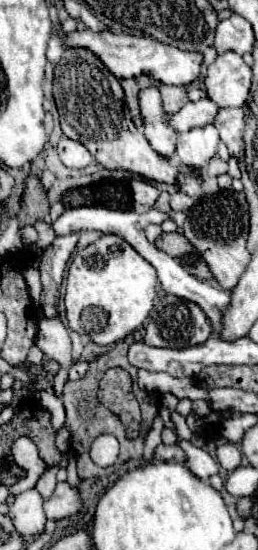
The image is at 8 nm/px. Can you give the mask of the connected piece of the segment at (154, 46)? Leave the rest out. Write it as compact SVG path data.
M89 29L85 31L75 31L71 35L63 35L69 47L85 47L93 51L101 61L107 65L107 69L117 77L117 79L129 79L129 77L139 77L141 73L149 75L153 81L159 81L163 85L189 85L193 79L199 77L199 67L203 63L201 53L189 53L181 51L177 47L165 45L155 41L153 37L141 35L127 35L127 33L111 33L111 31L101 31L93 33Z

